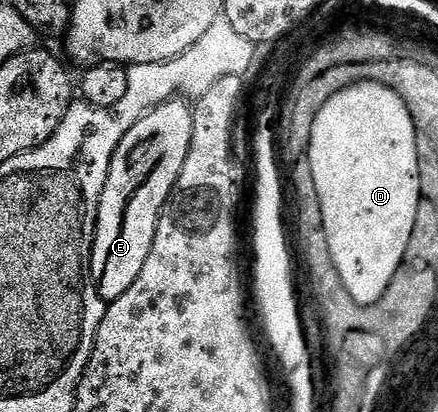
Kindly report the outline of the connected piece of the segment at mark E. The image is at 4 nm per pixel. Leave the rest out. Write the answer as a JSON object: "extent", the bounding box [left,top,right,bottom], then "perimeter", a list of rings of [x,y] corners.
{"extent":[90,100,193,303],"perimeter":[[[171,100],[145,114],[120,140],[100,196],[94,251],[90,253],[90,272],[103,303],[116,301],[136,284],[136,276],[148,260],[164,204],[180,176],[180,168],[184,168],[184,160],[188,160],[193,127],[191,103]]]}

